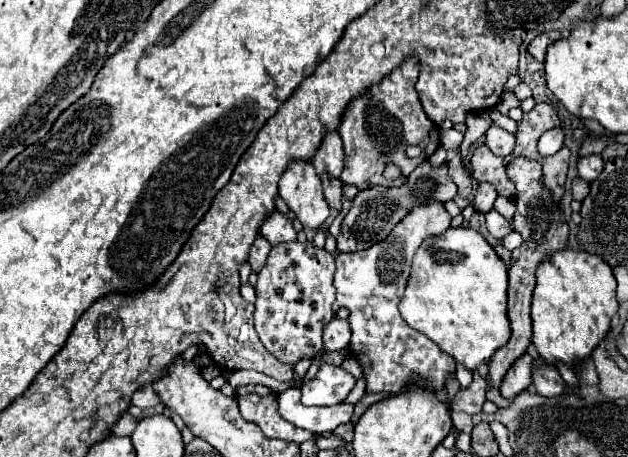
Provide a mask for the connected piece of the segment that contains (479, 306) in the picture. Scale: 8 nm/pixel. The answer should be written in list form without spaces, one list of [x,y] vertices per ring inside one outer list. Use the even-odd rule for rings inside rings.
[[[449,227],[437,237],[427,237],[415,251],[409,281],[399,301],[399,313],[407,321],[407,325],[427,335],[457,363],[473,371],[481,363],[487,363],[491,355],[501,345],[505,345],[505,341],[509,341],[507,267],[481,233],[471,227]]]

